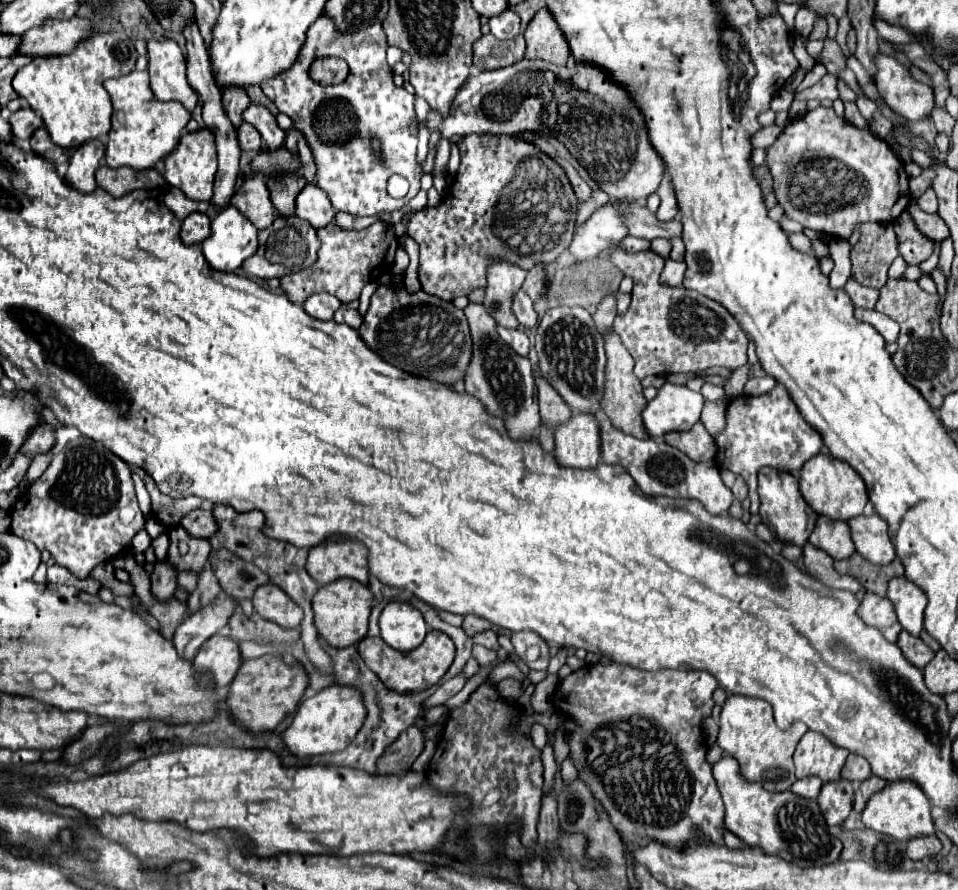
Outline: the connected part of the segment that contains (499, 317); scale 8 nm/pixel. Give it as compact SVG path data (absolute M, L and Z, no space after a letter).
M502 260L490 264L486 284L486 298L484 308L488 314L506 328L518 328L518 320L512 314L512 296L522 286L526 270L518 268L516 264L506 264Z

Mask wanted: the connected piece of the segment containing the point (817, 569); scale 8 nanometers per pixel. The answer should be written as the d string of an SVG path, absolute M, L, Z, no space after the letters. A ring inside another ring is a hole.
M806 544L802 548L802 558L804 558L804 566L810 570L810 574L816 576L826 586L838 588L838 590L850 590L850 592L858 592L862 588L862 584L856 578L842 576L842 574L834 572L834 566L832 566L834 560L826 552L822 552L820 548Z

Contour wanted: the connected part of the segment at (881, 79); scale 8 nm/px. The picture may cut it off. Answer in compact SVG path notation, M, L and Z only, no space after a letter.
M876 56L874 84L888 102L888 106L908 120L928 118L934 110L932 88L916 82L910 68L900 64L894 56Z

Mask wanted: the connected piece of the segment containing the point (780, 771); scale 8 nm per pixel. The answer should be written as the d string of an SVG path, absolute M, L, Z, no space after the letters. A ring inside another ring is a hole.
M728 696L720 714L718 746L738 760L740 772L746 780L760 782L768 792L784 792L796 780L792 754L806 730L808 728L802 722L794 722L788 730L776 728L770 704L760 698Z

